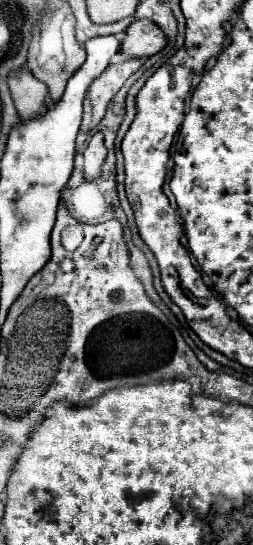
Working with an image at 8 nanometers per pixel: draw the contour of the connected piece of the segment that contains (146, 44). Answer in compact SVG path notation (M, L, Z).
M136 19L126 29L126 39L122 41L122 53L130 57L150 57L166 47L168 39L164 31L150 19Z

